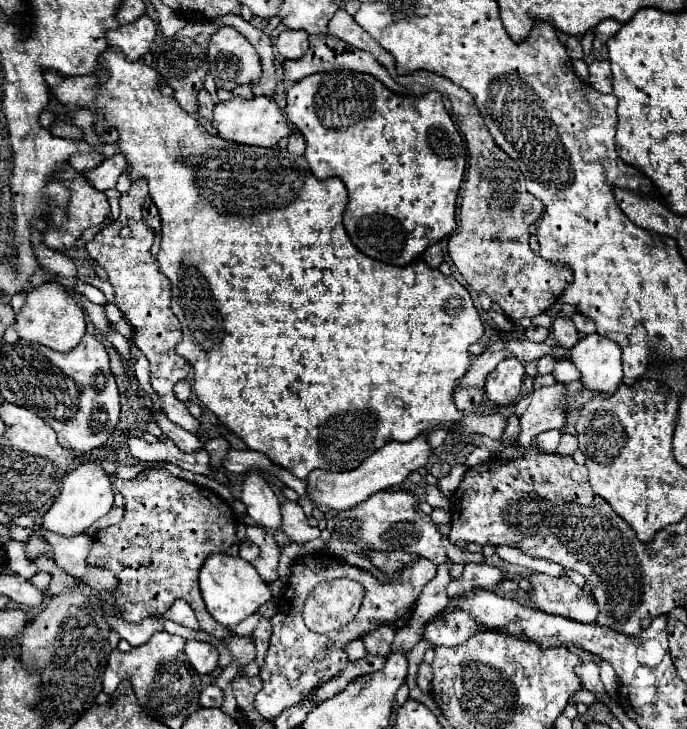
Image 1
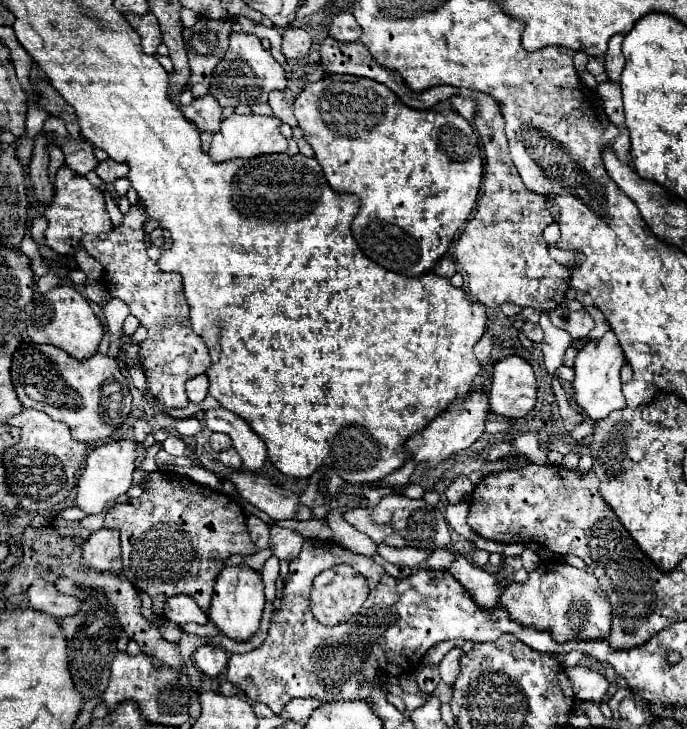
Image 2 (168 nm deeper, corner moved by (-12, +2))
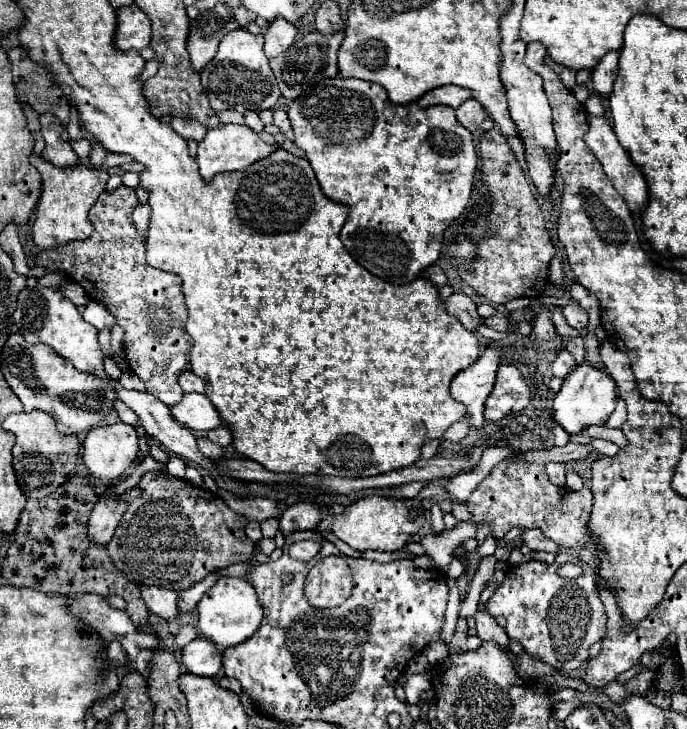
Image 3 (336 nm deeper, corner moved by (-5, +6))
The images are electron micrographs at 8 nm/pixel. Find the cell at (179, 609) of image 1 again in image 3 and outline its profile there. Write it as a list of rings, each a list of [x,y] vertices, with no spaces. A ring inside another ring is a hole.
[[[143,586],[141,598],[145,600],[149,612],[157,614],[163,620],[179,618],[177,612],[177,592],[167,588],[155,588],[155,586]]]

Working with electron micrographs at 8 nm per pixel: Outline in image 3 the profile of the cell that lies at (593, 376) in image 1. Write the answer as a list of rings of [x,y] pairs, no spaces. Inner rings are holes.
[[[587,362],[577,366],[569,378],[565,378],[563,388],[553,398],[553,420],[567,432],[567,434],[579,434],[587,430],[589,426],[603,426],[611,412],[615,410],[615,382],[603,374],[601,370],[589,366]]]

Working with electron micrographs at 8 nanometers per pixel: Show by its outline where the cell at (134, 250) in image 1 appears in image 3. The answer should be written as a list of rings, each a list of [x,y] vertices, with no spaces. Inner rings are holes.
[[[119,186],[113,192],[103,192],[89,210],[93,234],[85,242],[69,242],[49,250],[37,248],[35,264],[47,272],[67,274],[85,288],[91,300],[101,302],[115,316],[125,332],[123,356],[129,368],[145,382],[149,394],[173,406],[183,394],[177,376],[189,368],[193,344],[185,332],[187,306],[183,302],[181,278],[147,264],[147,236],[139,234],[131,220],[131,212],[137,204],[135,190],[131,188]]]

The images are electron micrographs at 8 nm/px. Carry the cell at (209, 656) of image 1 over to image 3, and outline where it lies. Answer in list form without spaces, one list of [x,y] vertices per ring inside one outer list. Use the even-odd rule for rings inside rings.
[[[195,638],[181,650],[181,664],[191,674],[213,678],[221,670],[221,650],[205,638]]]

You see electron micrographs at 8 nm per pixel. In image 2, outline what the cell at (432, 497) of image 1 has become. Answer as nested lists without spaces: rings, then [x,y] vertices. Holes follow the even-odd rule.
[[[458,502],[458,504],[448,504],[446,508],[446,522],[454,532],[458,532],[464,540],[474,540],[476,534],[466,526],[466,516],[468,516],[468,504]]]

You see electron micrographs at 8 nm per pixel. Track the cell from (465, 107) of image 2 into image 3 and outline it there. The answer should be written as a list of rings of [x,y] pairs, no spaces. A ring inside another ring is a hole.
[[[467,100],[463,102],[457,110],[457,120],[471,132],[477,132],[477,130],[489,130],[493,128],[493,120],[489,118],[489,114],[485,112],[485,108],[477,102],[477,100]]]

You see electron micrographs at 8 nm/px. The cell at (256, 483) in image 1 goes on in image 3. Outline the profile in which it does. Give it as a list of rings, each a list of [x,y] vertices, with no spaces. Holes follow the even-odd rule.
[[[199,392],[183,394],[181,402],[171,406],[171,416],[179,424],[183,424],[195,432],[197,430],[207,432],[207,430],[213,430],[217,426],[223,426],[213,404],[205,398],[205,394],[199,394]]]

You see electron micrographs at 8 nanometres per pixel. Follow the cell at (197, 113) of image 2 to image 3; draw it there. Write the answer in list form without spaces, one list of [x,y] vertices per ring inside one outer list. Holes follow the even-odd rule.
[[[173,118],[171,120],[171,128],[185,140],[195,140],[201,142],[205,138],[207,128],[203,124],[199,124],[197,120],[189,120],[189,118]]]

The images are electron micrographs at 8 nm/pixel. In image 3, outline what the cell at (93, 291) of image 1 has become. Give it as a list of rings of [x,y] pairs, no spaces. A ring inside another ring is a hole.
[[[91,300],[91,302],[87,304],[87,310],[85,310],[83,318],[85,318],[85,322],[93,324],[97,330],[103,330],[103,328],[115,324],[113,314],[111,314],[101,302],[95,302],[95,300]]]

